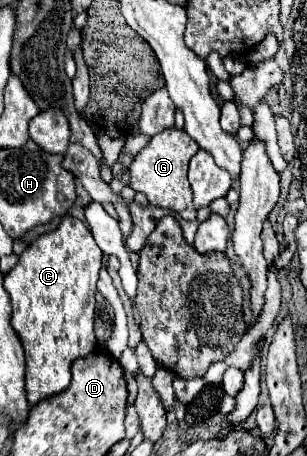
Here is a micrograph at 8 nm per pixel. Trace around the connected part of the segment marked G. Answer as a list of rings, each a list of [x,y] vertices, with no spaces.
[[[176,127],[164,129],[162,133],[154,135],[150,143],[132,161],[130,187],[134,191],[142,191],[152,205],[176,209],[176,213],[180,213],[182,219],[194,221],[196,209],[192,203],[192,189],[186,179],[186,171],[188,171],[188,161],[196,155],[198,149],[200,147],[196,145],[196,141],[184,129],[176,129]]]

